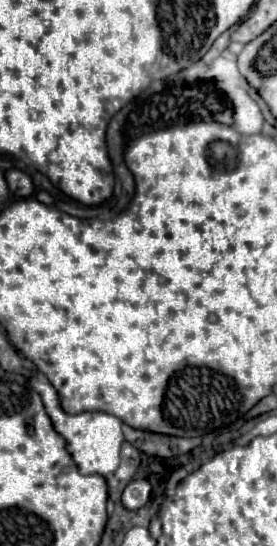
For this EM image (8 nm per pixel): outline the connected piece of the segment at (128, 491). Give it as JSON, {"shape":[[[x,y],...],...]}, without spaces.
{"shape":[[[146,479],[130,481],[122,493],[122,503],[126,509],[140,509],[150,501],[150,483]]]}

